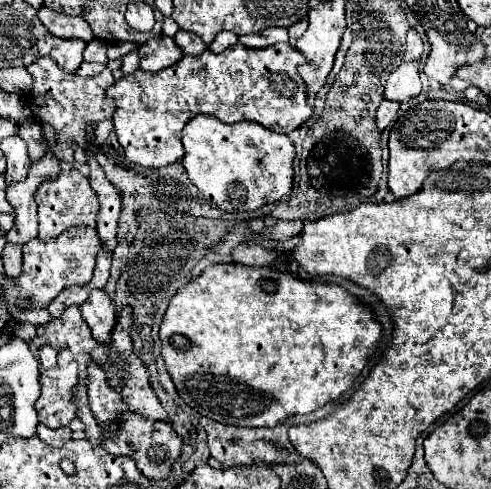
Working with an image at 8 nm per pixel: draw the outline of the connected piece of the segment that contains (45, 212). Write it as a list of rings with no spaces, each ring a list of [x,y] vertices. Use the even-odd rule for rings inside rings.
[[[61,171],[55,179],[45,179],[37,193],[37,223],[39,223],[39,239],[49,241],[61,235],[65,229],[83,225],[83,227],[95,227],[97,225],[97,211],[99,211],[99,201],[97,193],[89,185],[89,179],[83,177],[79,171]]]

